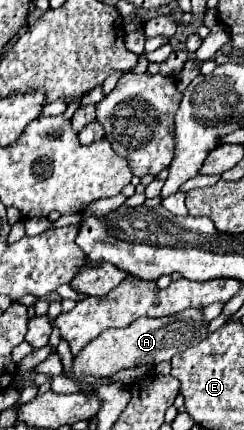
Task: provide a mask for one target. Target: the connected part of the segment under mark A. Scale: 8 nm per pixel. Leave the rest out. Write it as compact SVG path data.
M186 309L184 313L174 313L158 319L136 319L132 325L124 329L108 329L100 337L96 337L90 345L86 345L78 357L74 357L72 377L84 381L86 375L94 377L112 377L114 373L138 365L156 365L160 361L168 361L176 353L198 345L208 337L208 321L204 321L202 309Z

